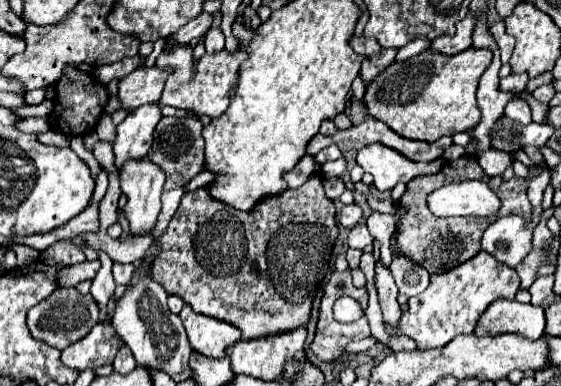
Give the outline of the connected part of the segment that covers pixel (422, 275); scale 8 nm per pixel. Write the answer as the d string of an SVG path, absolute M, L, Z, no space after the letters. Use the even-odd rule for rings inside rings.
M398 209L394 213L394 233L390 237L390 249L392 249L392 265L390 265L390 273L396 279L396 285L400 289L400 293L412 297L422 293L428 283L430 283L430 273L424 267L418 267L408 255L404 255L398 247L396 247L396 237L398 237L398 229L400 229L400 219L402 219L404 209Z

